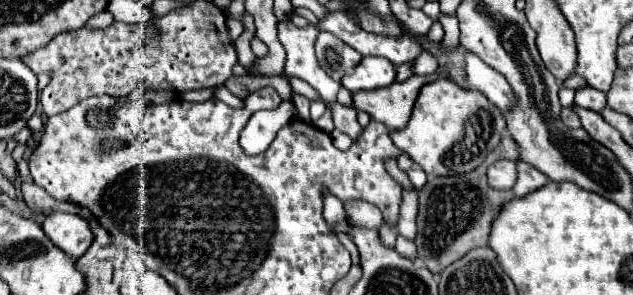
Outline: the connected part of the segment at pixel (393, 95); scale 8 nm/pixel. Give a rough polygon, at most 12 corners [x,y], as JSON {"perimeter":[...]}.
{"perimeter":[[444,68],[356,92],[354,104],[394,132],[406,128],[420,88]]}

